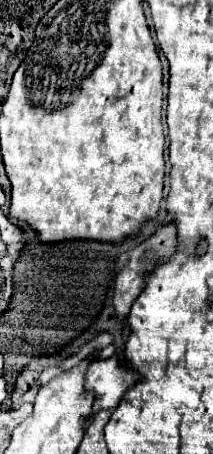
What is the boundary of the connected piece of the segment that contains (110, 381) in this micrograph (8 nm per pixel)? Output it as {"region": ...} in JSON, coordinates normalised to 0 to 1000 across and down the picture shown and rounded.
{"region":[[[545,782],[516,791],[432,795],[394,830],[394,852],[413,861],[441,861],[441,892],[423,919],[394,923],[385,941],[413,945],[423,927],[460,905],[535,901],[620,844],[638,844],[638,826],[620,817],[573,813],[563,791]]]}

